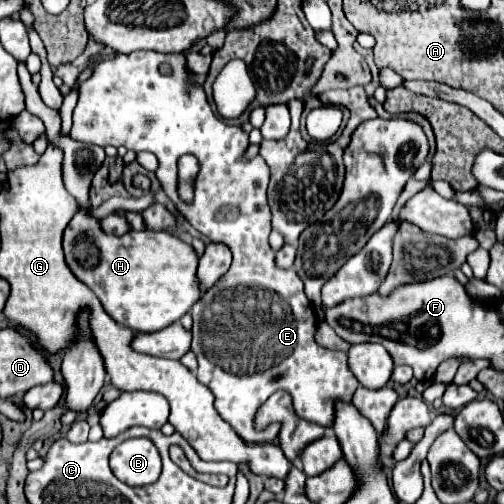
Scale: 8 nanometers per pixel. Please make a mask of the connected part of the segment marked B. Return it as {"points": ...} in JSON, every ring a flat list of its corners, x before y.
{"points":[[129,438,109,458,113,474,129,486,147,486,161,476,161,456,149,438]]}

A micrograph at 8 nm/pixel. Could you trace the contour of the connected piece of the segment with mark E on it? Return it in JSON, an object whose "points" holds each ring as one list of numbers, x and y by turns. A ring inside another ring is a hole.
{"points":[[139,50,131,54,119,54,111,60,101,60,91,78,79,84,79,100,73,110,73,140,89,142,97,146,125,146,135,152,153,152,159,160,157,178,165,194,175,204,177,212,209,242,227,244,233,254,231,268,221,280,209,288,199,302,191,308,193,316,193,352,197,354,197,378,215,396,215,408,219,416,231,424,231,428,247,440,247,444,271,442,279,434,279,424,269,424,267,430,257,432,253,428,255,410,277,390,287,390,293,398,295,414,303,420,315,422,319,426,331,428,335,418,335,400,351,402,355,388,359,386,355,376,347,368,347,352,325,350,313,340,317,318,313,304,303,292,303,282,295,270,275,268,275,252,271,250,267,238,271,232,271,212,267,206,267,184,269,168,263,158,245,158,249,146,249,136,239,126,229,126,217,118,205,98,203,88,191,86,187,82,187,64,183,54,159,54,151,50],[169,64,171,74,161,74,159,66],[183,154,193,154,199,158,201,172,197,176,195,200,185,204,177,196,177,158],[281,374,279,380,273,380]]}

